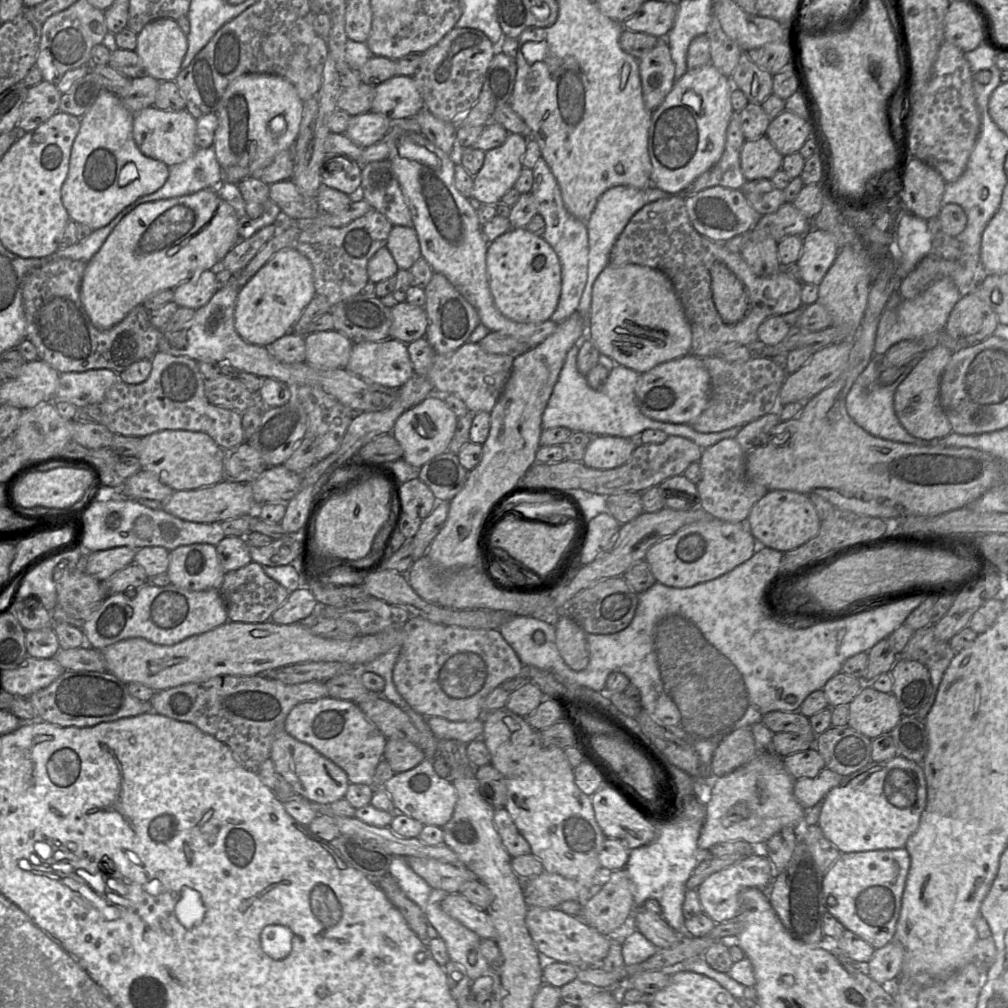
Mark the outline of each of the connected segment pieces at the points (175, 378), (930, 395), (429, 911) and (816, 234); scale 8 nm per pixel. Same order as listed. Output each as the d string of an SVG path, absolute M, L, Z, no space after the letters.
M158 351L151 362L151 372L144 382L126 384L119 380L106 391L98 405L102 412L101 424L113 434L140 438L163 430L203 432L224 450L245 442L242 414L208 401L204 390L205 378L197 361Z
M942 345L925 352L895 391L893 399L895 414L904 429L916 438L933 440L943 438L952 432L939 398L941 376L951 355L952 352Z
M433 888L427 900L425 916L445 942L450 959L462 965L473 982L491 966L480 950L482 938L441 908L441 902L447 894L443 889Z
M810 227L802 236L802 242L797 261L801 282L819 285L839 252L836 240L832 234Z

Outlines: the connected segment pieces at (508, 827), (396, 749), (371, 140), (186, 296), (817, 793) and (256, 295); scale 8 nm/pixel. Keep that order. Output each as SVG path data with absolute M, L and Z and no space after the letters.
M494 808L493 822L509 855L517 857L531 852L531 847L521 835L505 808Z
M391 738L387 740L383 759L395 773L401 773L416 767L425 757L425 752L419 746Z
M368 112L352 116L344 135L365 149L380 142L392 127L392 120L378 113Z
M206 270L173 290L173 302L179 307L197 310L206 305L216 289L216 270Z
M825 767L815 777L796 779L794 796L805 809L809 809L824 798L833 787L836 787L842 778L842 775Z
M293 245L275 253L240 289L234 311L234 328L246 342L266 347L292 331L315 296L312 265Z

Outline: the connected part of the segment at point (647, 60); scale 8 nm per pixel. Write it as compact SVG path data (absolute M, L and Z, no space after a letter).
M666 40L660 42L638 59L639 74L645 106L654 111L675 83L675 64Z

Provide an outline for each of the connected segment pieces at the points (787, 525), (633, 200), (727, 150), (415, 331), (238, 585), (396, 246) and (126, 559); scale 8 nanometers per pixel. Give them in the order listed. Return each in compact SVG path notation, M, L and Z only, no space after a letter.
M773 490L751 509L746 525L760 546L782 553L792 551L819 533L820 519L809 496L788 490Z
M649 185L644 189L637 189L631 186L616 186L606 190L598 199L593 212L586 223L589 244L588 279L577 308L578 313L585 321L586 333L588 324L590 323L593 285L599 274L609 264L610 253L616 240L638 210L648 203L671 195L672 194L653 185Z
M734 111L726 132L726 143L720 160L694 179L682 194L685 198L712 186L740 189L746 182L740 166L740 152L746 141L741 129L740 111Z
M402 302L391 308L390 338L408 345L425 337L427 327L428 318L423 307Z
M251 561L246 566L226 572L219 588L227 612L228 620L236 623L264 623L270 620L290 595L281 584L266 575L263 566Z
M393 226L386 248L399 270L409 270L422 257L420 243L414 227Z
M125 546L92 552L89 554L85 572L100 582L105 581L134 563L135 553L136 550Z

